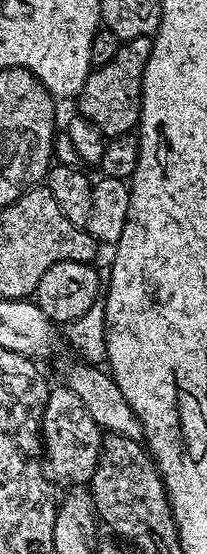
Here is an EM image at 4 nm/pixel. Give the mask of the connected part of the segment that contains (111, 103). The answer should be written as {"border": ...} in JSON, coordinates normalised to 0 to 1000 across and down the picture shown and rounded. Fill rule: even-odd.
{"border":[[[671,67],[643,74],[594,76],[575,83],[580,90],[488,125],[464,121],[440,126],[411,146],[406,161],[382,168],[382,202],[459,222],[498,236],[507,249],[580,247],[594,240],[628,238],[633,233],[643,238],[676,224],[686,170],[696,164],[696,116],[734,103],[734,76],[734,67]]]}

